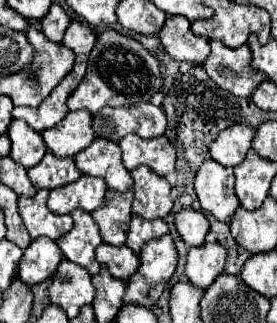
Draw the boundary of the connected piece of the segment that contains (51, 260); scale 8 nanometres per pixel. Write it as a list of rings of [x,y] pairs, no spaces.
[[[38,237],[24,251],[22,261],[18,265],[18,275],[26,285],[36,285],[50,277],[60,261],[62,261],[60,247],[46,237]]]

